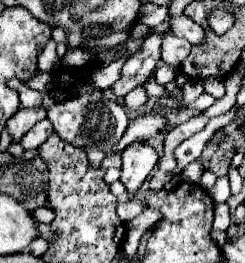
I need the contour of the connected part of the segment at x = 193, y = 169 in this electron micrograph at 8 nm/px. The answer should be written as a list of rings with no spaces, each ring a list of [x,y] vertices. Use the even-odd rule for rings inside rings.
[[[193,162],[193,164],[189,164],[189,166],[183,170],[183,180],[185,180],[185,182],[199,182],[201,174],[203,174],[203,166],[201,166],[199,162]]]

